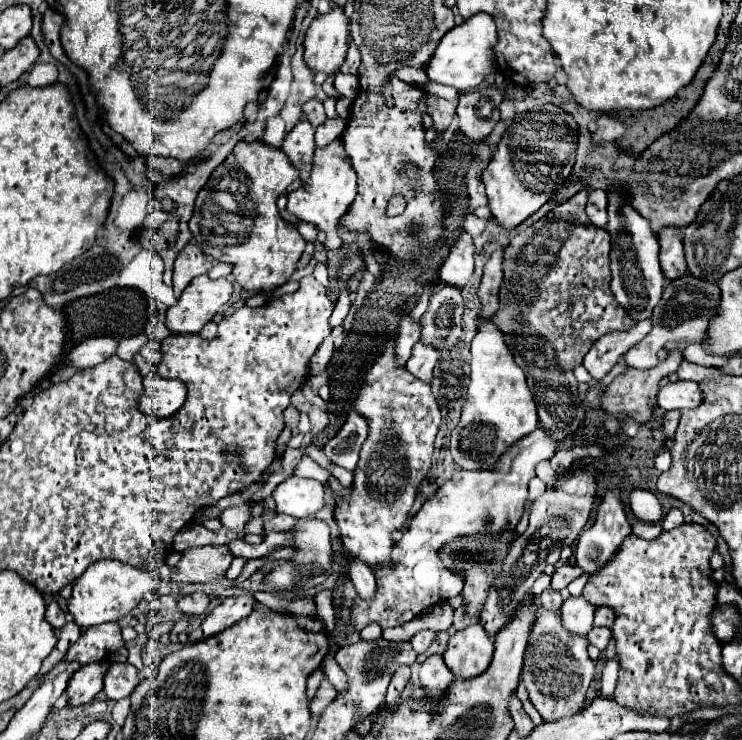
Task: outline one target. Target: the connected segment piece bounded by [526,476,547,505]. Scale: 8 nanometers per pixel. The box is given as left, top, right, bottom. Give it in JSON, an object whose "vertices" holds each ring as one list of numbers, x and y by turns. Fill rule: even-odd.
{"vertices":[[537,476,532,478,528,485,527,505,530,505,536,498,540,497,547,491,546,484]]}

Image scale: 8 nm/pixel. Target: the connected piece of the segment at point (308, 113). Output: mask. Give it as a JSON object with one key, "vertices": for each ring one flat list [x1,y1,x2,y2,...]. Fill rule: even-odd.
{"vertices":[[312,99,312,101,306,101,302,111,304,111,304,119,306,119,306,121,310,121,314,127,318,127,318,125,322,125,322,123,326,121,324,105,322,105,320,101,316,101,316,99]]}

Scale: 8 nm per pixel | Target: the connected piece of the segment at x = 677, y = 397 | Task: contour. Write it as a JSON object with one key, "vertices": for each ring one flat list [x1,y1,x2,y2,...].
{"vertices":[[690,381,668,383,658,391,658,405,664,411,696,409,700,401,702,401,702,389,698,387,698,383,690,383]]}

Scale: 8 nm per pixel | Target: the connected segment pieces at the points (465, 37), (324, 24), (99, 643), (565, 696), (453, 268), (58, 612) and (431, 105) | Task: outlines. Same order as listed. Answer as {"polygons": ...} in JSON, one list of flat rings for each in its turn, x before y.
{"polygons":[[[478,13,472,19,464,21,462,25,450,29,442,37,440,45,436,47,432,59,426,65,426,75,430,77,430,81,452,85,458,91,470,91,478,87,488,73,496,71,492,51,494,43,496,43,496,25,492,17,486,13]],[[332,7,328,13,318,15,304,41,304,61,314,73,332,77,344,63,348,49,348,21,344,9]],[[118,623,96,625,92,629,86,629,86,633,70,647,70,651,66,653,66,661,76,659,82,665,102,661,110,653,116,653,120,647,124,647,124,639,120,635]],[[538,607,534,613,532,633,524,651,524,667,520,679,526,683,532,705,538,709,546,723,560,717,580,713,586,703,586,689,594,679,594,661,588,657,588,639,568,633,560,621,560,613]],[[464,231,458,241,452,245,448,257,440,267,440,277,444,283,464,287,464,283,474,273,474,241]],[[48,603,48,607,46,607,46,621,52,625,52,629,54,631,58,631,58,629,62,629,64,625,66,625,66,613,58,607,58,603]],[[436,97,428,99,426,113,432,117,436,133,442,135,452,123,452,117,456,115,456,101,446,101,446,99,436,99]]]}

